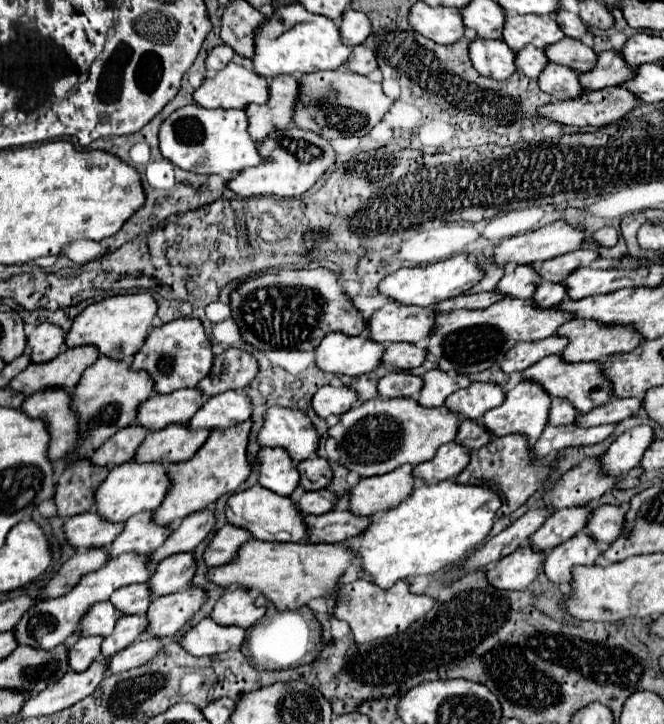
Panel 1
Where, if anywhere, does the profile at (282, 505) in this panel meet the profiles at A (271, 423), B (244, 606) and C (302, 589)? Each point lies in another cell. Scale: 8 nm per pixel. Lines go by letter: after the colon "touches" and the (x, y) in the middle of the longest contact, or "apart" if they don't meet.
A: apart
B: apart
C: touches (279, 540)

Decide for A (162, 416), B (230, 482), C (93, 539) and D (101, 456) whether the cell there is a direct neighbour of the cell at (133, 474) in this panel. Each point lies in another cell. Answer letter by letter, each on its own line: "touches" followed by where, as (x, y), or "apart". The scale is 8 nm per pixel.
A: apart
B: touches (169, 489)
C: touches (107, 518)
D: touches (121, 463)

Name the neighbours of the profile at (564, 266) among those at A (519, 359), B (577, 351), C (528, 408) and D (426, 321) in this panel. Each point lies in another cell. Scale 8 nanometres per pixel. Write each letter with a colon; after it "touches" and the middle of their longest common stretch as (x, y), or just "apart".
A: apart
B: apart
C: apart
D: apart

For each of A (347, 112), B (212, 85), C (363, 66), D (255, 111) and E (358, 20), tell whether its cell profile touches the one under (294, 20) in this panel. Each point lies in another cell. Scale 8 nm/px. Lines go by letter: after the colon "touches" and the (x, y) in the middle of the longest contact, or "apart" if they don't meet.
A: touches (321, 70)
B: touches (258, 74)
C: touches (348, 58)
D: touches (286, 74)
E: touches (340, 36)

